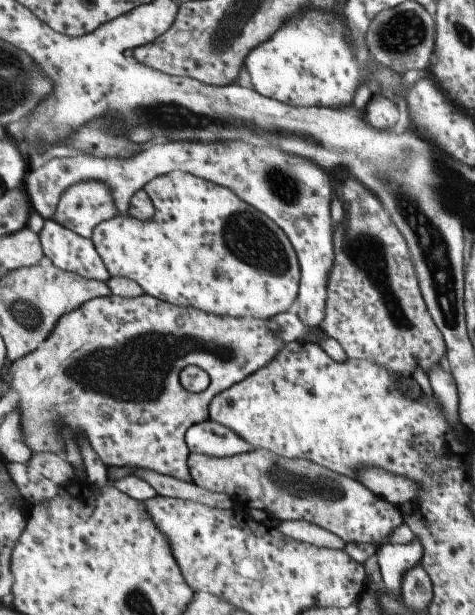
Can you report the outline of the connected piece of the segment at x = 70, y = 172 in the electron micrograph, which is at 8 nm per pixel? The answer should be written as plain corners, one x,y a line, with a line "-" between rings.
221,141
214,144
202,142
174,142
165,144
153,144
130,157
108,156
101,158
90,155
77,155
67,158
52,158
44,164
39,163
36,169
27,171
28,178
24,184
27,195
31,201
32,209
41,213
46,219
54,221
53,217
58,209
62,194
75,183
95,179
105,181
113,189
113,194
122,216
130,217
130,201
135,193
150,184
152,180
164,174
172,172
188,172
198,177
228,186
233,189
244,201
256,206
271,217
288,234
292,245
295,247
301,267
301,282
299,297
296,301
296,313
300,316
302,323
309,328
320,328
324,321
327,308
328,282
332,266
335,264
335,245
333,240
334,221
330,217
330,201
333,198
331,184
331,173
308,158
289,154
275,147
264,148
253,146
246,142

